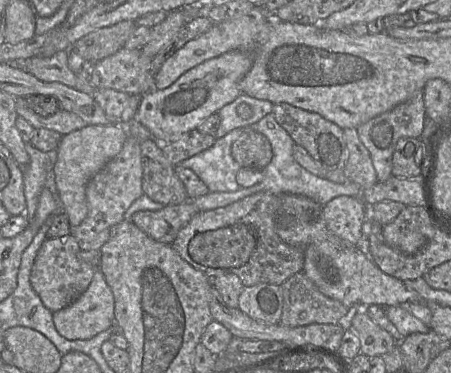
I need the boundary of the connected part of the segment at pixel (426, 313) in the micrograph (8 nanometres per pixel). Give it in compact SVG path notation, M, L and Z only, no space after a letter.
M404 303L389 306L386 314L403 338L413 333L427 333L432 313L425 303Z

